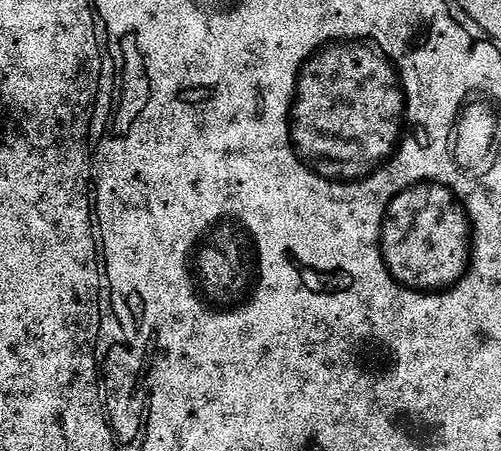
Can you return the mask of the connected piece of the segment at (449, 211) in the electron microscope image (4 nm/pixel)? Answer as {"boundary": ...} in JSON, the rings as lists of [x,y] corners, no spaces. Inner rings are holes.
{"boundary":[[[437,182],[406,188],[388,209],[380,250],[394,280],[415,290],[443,292],[468,270],[472,258],[472,221],[454,191]]]}

